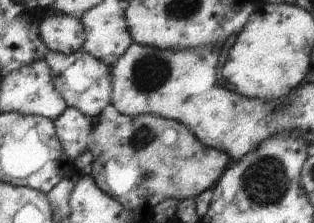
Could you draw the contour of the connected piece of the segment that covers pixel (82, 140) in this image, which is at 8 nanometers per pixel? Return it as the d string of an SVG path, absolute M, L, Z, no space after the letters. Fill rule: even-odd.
M67 107L61 116L54 120L54 125L58 139L66 146L67 156L71 160L76 159L86 146L89 132L93 129L90 117L75 107Z

